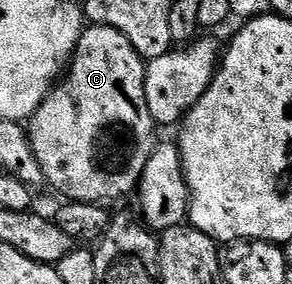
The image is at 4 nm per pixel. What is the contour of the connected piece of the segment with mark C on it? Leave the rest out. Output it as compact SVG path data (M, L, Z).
M90 25L85 28L68 64L64 78L46 96L28 120L30 144L40 163L46 183L54 186L67 200L75 203L105 204L106 199L118 199L137 188L156 146L156 124L148 113L144 97L146 63L132 49L132 41L111 27Z

